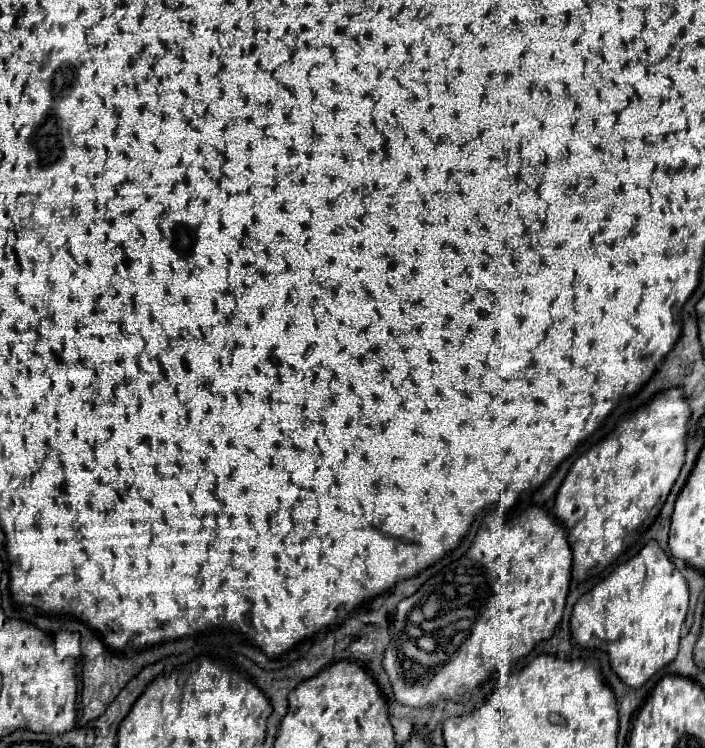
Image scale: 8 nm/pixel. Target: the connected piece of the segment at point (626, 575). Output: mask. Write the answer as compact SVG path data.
M650 540L634 558L616 566L610 576L578 598L570 632L582 648L602 648L610 654L612 670L632 688L642 686L678 654L680 630L688 610L688 582L672 568L658 542Z

